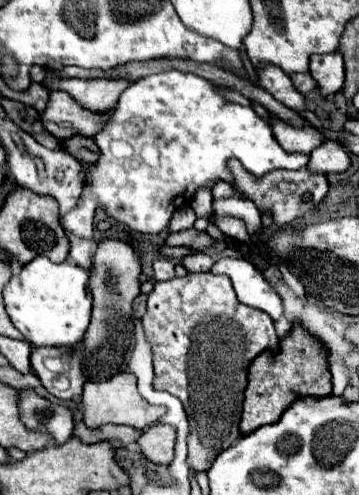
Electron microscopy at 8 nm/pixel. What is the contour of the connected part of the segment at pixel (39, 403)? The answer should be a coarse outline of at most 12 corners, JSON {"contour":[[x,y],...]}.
{"contour":[[19,389],[21,423],[63,445],[73,413],[31,389]]}

